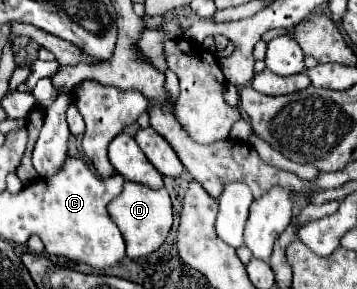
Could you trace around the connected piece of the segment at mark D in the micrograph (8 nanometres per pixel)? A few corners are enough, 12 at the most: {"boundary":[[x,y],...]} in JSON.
{"boundary":[[124,182],[108,214],[128,258],[156,252],[172,228],[166,188]]}

